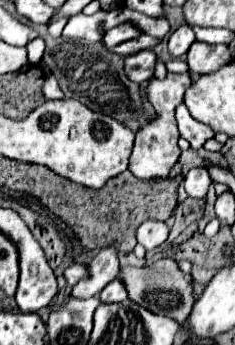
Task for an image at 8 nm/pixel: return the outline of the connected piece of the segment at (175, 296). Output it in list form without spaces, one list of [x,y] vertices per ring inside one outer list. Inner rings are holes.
[[[159,259],[145,267],[121,267],[119,281],[125,285],[127,295],[137,305],[149,309],[155,315],[173,317],[177,323],[183,323],[193,307],[193,293],[191,293],[191,277],[181,273],[175,267],[173,259]]]

